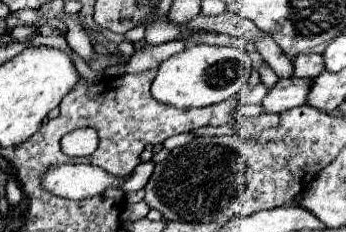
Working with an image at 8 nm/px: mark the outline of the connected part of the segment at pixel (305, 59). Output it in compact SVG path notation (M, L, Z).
M306 53L296 57L294 75L292 77L318 77L324 71L324 55L322 53Z

